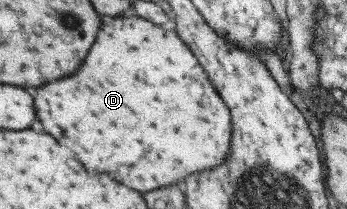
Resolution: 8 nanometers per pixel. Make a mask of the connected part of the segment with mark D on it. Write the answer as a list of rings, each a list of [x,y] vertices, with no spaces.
[[[131,16],[125,18],[107,17],[103,18],[101,28],[99,28],[99,36],[95,38],[83,66],[79,72],[65,76],[61,80],[49,82],[45,86],[41,86],[35,94],[33,94],[33,102],[35,102],[35,112],[39,122],[43,124],[43,130],[47,134],[51,134],[61,146],[67,146],[75,152],[77,160],[87,168],[87,170],[105,170],[109,172],[113,178],[123,180],[121,184],[127,184],[129,188],[135,188],[139,192],[151,192],[155,188],[161,186],[169,186],[169,184],[177,184],[183,178],[187,178],[191,172],[197,170],[207,170],[213,168],[217,164],[221,164],[229,152],[231,146],[231,117],[228,108],[225,106],[223,99],[215,92],[211,80],[207,78],[207,73],[191,52],[191,49],[179,38],[176,31],[165,31],[159,24],[153,24],[147,20]]]

